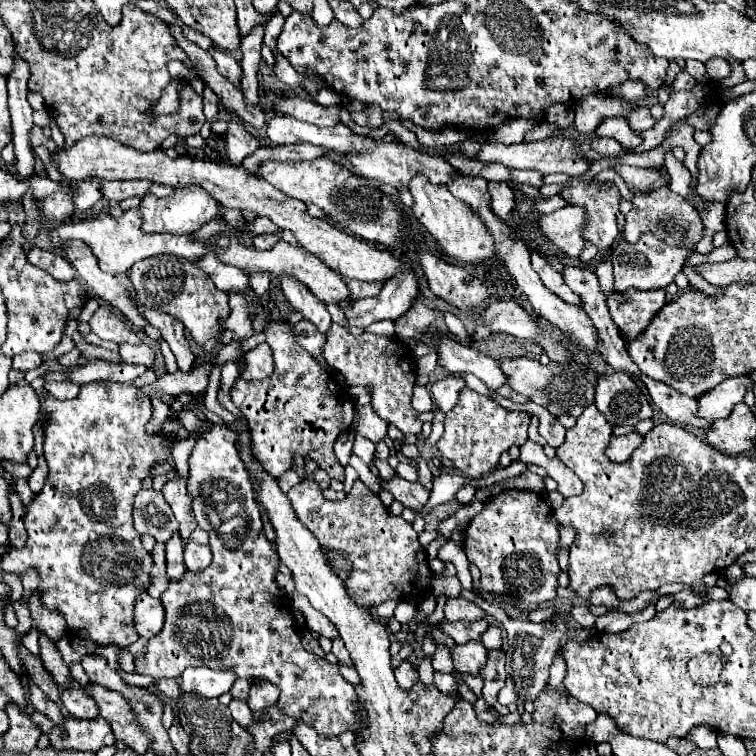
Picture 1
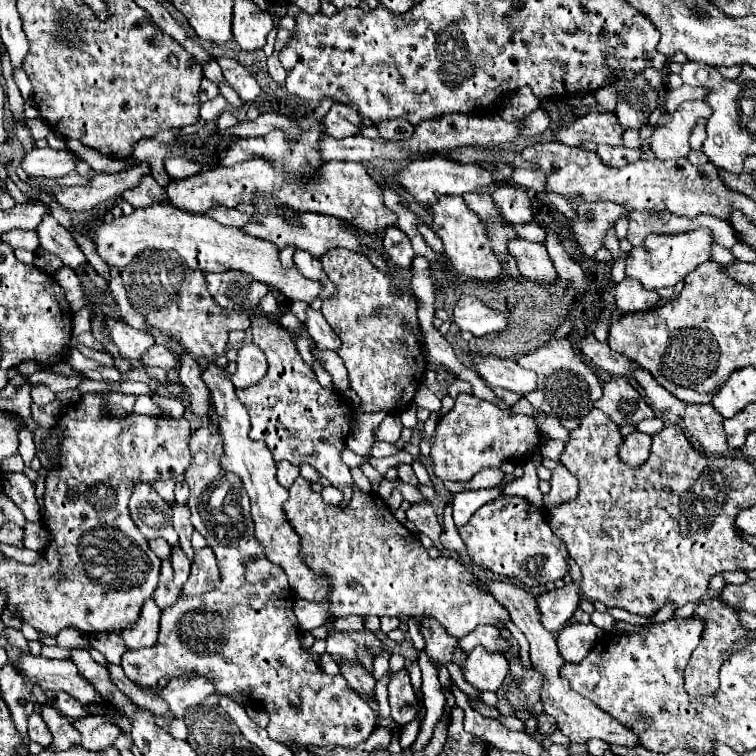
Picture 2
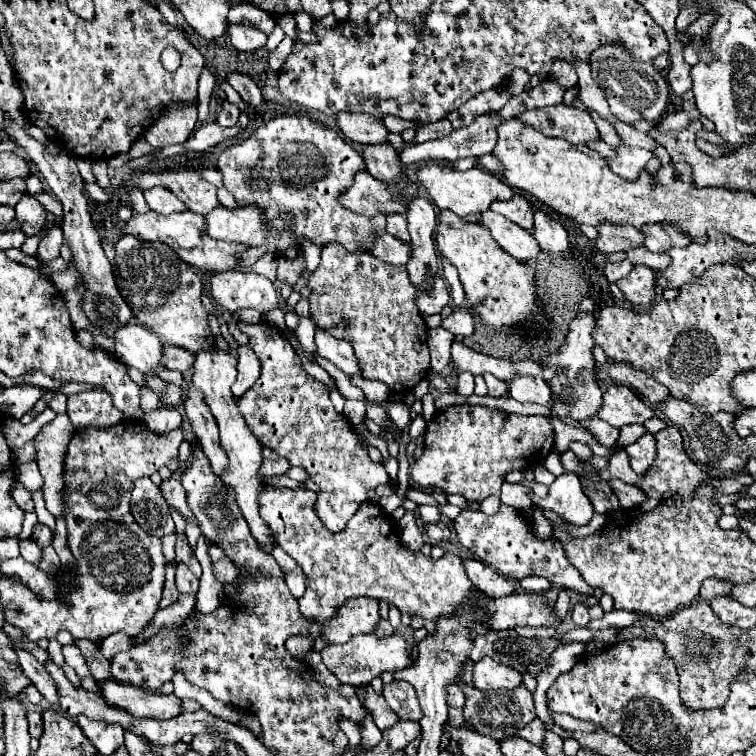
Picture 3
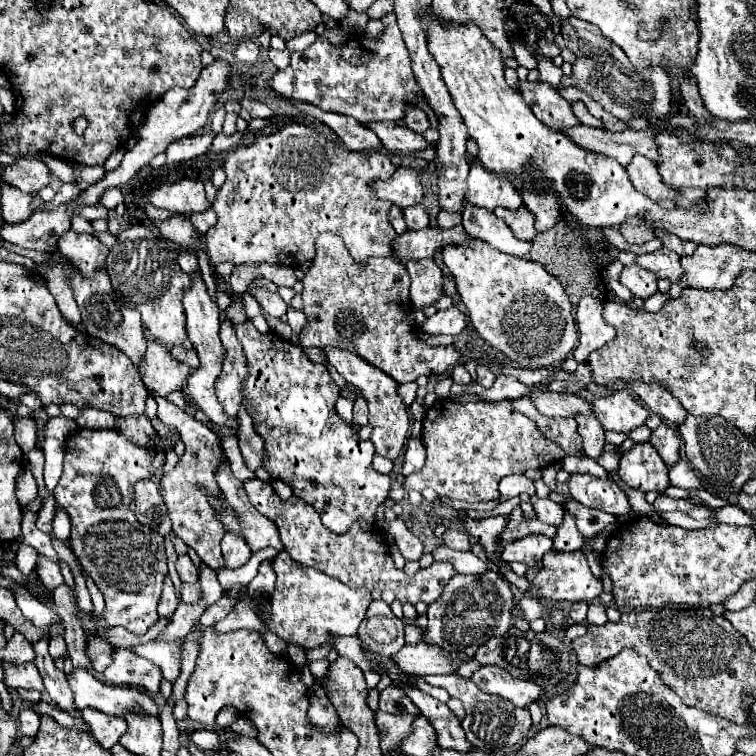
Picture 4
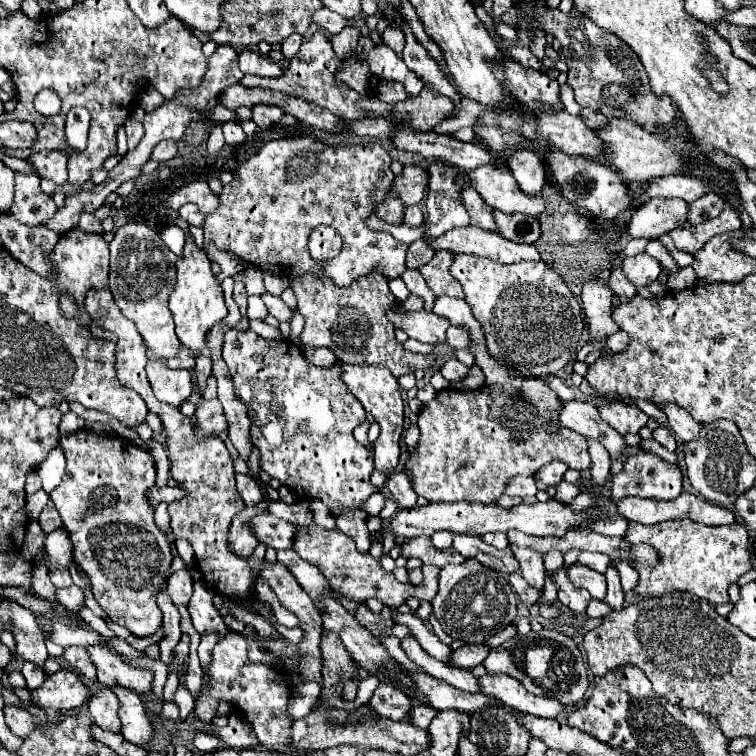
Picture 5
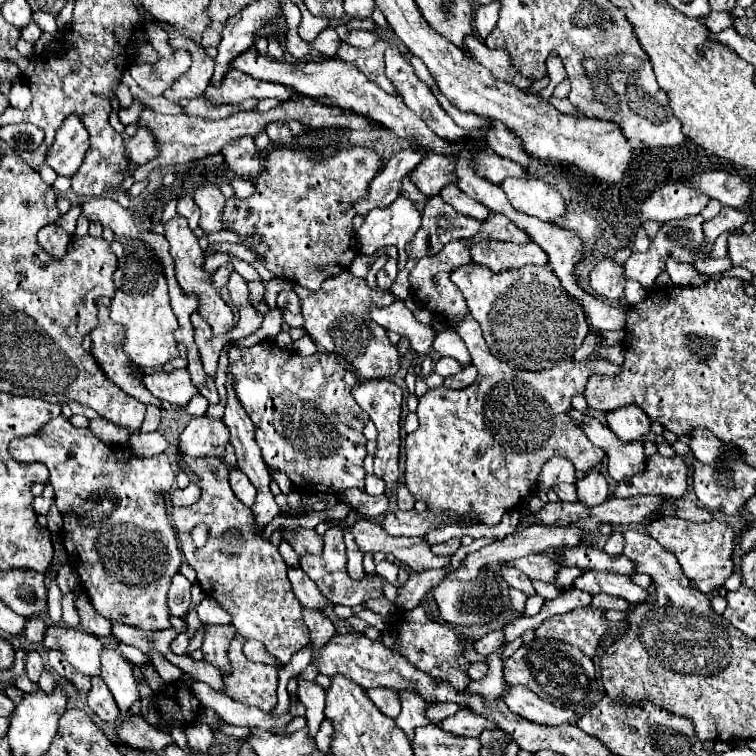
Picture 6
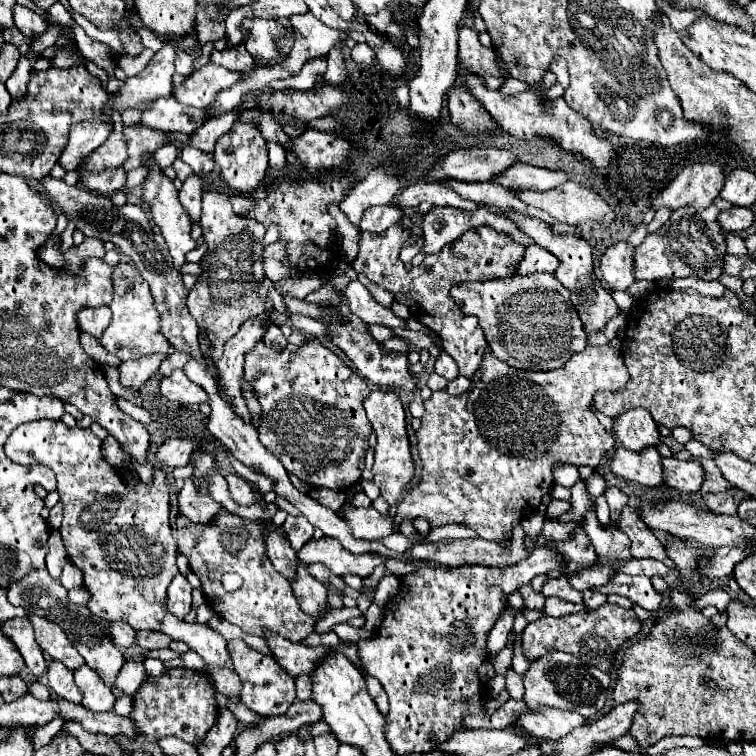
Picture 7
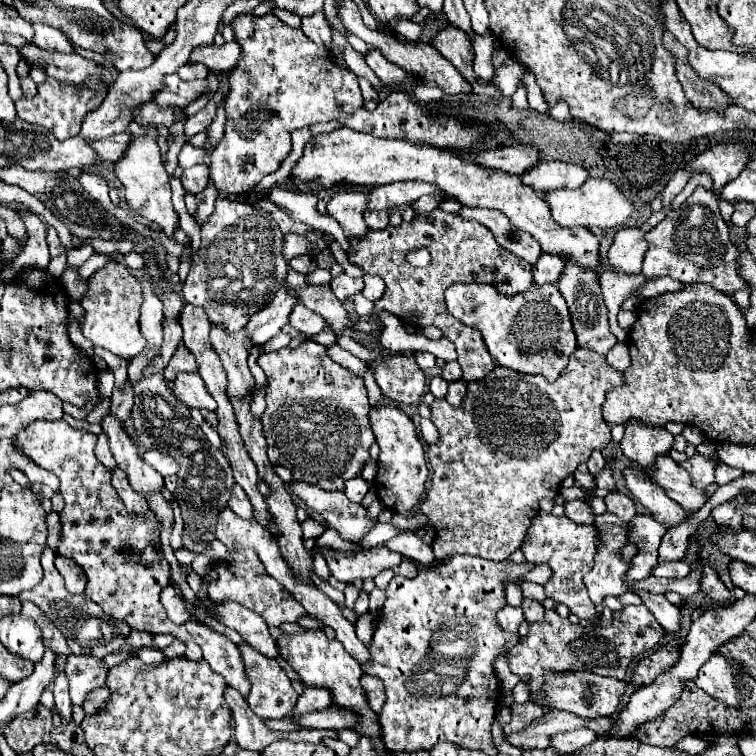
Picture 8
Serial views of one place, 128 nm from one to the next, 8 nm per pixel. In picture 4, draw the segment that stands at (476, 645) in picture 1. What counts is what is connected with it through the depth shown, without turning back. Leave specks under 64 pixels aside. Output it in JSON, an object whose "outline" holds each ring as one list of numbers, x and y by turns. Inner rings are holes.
{"outline":[[482,666,478,672,470,678,482,692,496,694,506,700,510,700,518,708,528,708,532,702,538,702,544,698,544,692,540,686,514,678,506,670,498,670,498,666]]}

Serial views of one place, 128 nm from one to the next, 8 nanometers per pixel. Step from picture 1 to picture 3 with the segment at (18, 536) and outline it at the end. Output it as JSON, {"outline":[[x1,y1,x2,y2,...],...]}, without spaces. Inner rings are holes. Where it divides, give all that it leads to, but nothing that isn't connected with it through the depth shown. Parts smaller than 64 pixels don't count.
{"outline":[[36,524,32,536,34,536,34,540,38,540,40,546,48,546,48,544,52,542,52,532,50,532,50,528,44,526,44,524]]}

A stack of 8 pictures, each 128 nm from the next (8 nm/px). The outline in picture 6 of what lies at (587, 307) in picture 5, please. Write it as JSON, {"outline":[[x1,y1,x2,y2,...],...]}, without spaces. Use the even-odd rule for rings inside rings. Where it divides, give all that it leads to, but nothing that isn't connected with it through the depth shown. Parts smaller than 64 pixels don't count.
{"outline":[[604,258,600,260,594,270,590,272,590,286,592,286,592,294,602,296,610,302,620,300,624,294,624,284,626,284,626,276,624,276,624,266,618,264,614,258]]}

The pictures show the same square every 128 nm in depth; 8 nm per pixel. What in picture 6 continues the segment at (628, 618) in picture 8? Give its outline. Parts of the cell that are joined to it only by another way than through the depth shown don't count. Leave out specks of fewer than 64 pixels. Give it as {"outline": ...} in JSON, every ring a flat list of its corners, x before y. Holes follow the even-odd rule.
{"outline":[[586,606,576,608,568,614,546,618,534,630,534,636,578,646,584,652,584,656,594,658,600,642,606,638,608,632,610,632,610,620,606,618,606,610]]}

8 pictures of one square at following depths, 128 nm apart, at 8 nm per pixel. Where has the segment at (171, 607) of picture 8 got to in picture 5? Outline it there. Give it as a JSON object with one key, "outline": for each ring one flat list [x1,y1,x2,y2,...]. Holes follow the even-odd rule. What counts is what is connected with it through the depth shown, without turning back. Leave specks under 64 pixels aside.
{"outline":[[178,570,174,572,170,578,168,578,168,596,172,600,174,606,180,606,180,604,188,604,190,598,192,598,192,578,186,570]]}

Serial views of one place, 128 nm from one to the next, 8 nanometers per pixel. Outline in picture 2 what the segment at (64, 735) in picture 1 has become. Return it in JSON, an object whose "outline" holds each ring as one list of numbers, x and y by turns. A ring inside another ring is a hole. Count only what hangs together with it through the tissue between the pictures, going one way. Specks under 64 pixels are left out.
{"outline":[[34,712,28,720,28,736,30,740,46,746,48,744,48,726,44,726,44,720,40,718,40,712],[82,716,74,720,74,726,82,734,82,746,86,750,106,750,112,746,116,736,122,732,120,726,106,722,106,718,100,716]]}

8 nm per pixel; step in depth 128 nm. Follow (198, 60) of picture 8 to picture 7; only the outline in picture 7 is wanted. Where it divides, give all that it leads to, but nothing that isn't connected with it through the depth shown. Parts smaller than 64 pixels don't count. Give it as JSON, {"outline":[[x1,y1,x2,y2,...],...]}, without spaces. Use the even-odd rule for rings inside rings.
{"outline":[[242,44,224,48,224,50,212,50,210,62,234,72,250,72,254,68,254,58,250,58,248,50]]}

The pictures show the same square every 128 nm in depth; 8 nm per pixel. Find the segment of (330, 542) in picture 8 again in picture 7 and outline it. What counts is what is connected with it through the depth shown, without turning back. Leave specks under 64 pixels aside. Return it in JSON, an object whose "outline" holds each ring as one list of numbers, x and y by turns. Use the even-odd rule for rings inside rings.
{"outline":[[402,533,392,534,380,539,382,544,394,552,397,552,397,554,403,554,406,550,415,544,421,543,421,541,425,542,425,537,422,535,420,535,420,539,416,541,410,541]]}

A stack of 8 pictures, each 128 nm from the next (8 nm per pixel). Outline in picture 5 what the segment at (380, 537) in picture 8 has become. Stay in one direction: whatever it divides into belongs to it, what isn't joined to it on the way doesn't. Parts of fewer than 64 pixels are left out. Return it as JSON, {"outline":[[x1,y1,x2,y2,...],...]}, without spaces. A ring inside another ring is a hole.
{"outline":[[436,298,432,310,436,310,436,314,446,318,452,326,460,326,468,330,470,354,476,358,476,366,482,368,486,382,478,390,452,390,452,388,440,390,436,392,434,400,430,400,420,410,418,414,420,440,416,448,408,454,408,460,404,464,414,492,418,496,424,496,428,502,466,500,466,502,496,504,514,476,534,476,550,460,562,460,574,470,590,468,588,442,584,436,560,424,558,416,562,410,562,402,556,396,556,392,548,386,548,382,542,378,532,378,532,376,530,378,514,376,506,364,494,360,486,350,484,330,480,322,476,322,470,306,464,300],[548,426,556,426,558,428,556,434,550,434]]}

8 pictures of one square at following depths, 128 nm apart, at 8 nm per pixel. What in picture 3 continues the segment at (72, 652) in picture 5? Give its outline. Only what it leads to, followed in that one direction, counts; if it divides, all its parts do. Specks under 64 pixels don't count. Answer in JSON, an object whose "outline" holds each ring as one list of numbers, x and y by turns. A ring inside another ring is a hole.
{"outline":[[116,632,116,634,108,636,108,638,104,638,104,642,100,646,100,654,106,660,112,660,118,652,124,652,128,648,132,648,132,638,126,636,126,634,122,634,122,632]]}

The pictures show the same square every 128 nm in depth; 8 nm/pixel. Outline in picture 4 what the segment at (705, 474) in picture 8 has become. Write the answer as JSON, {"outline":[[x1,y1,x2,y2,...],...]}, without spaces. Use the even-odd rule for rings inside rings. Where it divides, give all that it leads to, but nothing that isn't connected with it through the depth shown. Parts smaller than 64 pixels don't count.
{"outline":[[648,442,636,444,630,452,622,456,618,476,620,480,624,480,626,486,642,492,664,494,670,486,668,466,662,462,660,454],[564,512,564,520,558,526,558,532,552,538,552,542,554,542,552,550,556,554,574,552,574,550,580,550,584,546,584,536,580,534,578,528,574,528,574,516,570,512]]}

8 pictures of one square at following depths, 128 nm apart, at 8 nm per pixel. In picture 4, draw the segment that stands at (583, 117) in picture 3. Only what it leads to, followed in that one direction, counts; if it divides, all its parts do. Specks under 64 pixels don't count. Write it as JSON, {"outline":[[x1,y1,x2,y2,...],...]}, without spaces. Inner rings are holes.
{"outline":[[518,82,524,98,530,98,528,104,540,122,552,126,554,130,564,130,564,126,580,124,572,114,570,104,560,96,560,92,548,82]]}

